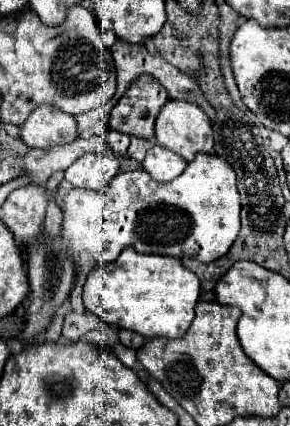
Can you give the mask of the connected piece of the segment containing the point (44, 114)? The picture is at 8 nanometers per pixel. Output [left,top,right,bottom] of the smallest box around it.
[20,104,78,148]

